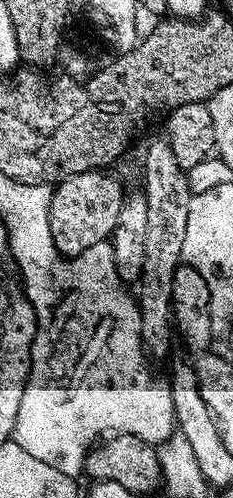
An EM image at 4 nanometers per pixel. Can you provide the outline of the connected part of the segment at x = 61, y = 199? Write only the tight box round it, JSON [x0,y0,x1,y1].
[50,169,123,258]

